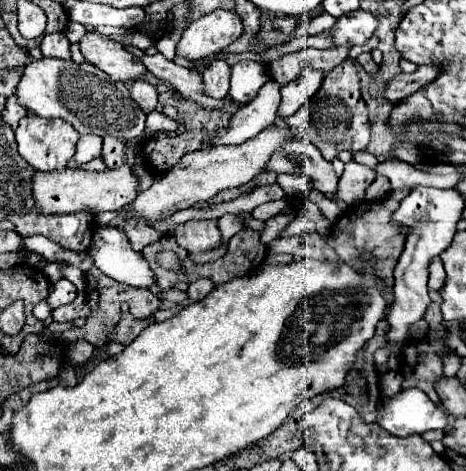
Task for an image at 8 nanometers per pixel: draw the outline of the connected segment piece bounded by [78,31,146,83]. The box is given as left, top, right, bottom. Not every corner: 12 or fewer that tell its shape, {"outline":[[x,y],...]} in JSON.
{"outline":[[88,31],[84,59],[114,81],[146,73],[138,57],[106,35]]}

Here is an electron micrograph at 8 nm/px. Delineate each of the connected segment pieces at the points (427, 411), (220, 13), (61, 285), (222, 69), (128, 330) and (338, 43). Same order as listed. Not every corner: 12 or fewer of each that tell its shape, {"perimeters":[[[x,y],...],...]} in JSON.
{"perimeters":[[[420,389],[378,405],[378,425],[400,437],[444,431],[446,413]],[[218,9],[190,23],[176,55],[194,61],[242,35],[236,11]],[[66,279],[50,287],[50,309],[72,303],[76,287]],[[212,61],[200,71],[204,95],[224,99],[230,89],[230,67]],[[124,311],[112,341],[124,345],[154,323],[152,317],[140,321]],[[364,11],[342,15],[330,27],[334,47],[364,45],[376,17]]]}

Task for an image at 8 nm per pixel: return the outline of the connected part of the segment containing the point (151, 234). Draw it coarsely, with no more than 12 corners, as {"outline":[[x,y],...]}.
{"outline":[[128,225],[134,251],[142,251],[162,237],[154,227]]}

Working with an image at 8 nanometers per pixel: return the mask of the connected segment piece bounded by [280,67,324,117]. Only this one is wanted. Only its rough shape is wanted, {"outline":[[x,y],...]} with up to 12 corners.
{"outline":[[304,67],[282,87],[280,117],[294,115],[322,85],[324,71]]}

